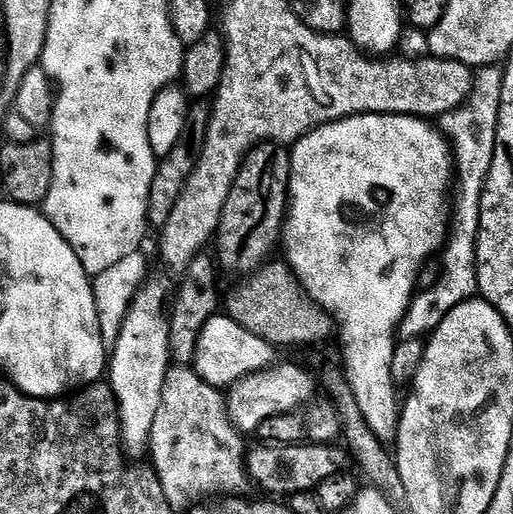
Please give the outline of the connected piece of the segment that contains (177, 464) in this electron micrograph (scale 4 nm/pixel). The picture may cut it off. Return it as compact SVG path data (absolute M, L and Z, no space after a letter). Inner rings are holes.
M174 365L166 376L166 384L162 390L162 403L159 404L158 415L155 416L151 428L148 453L152 456L152 469L157 471L157 478L166 488L179 488L179 468L225 468L225 474L237 476L239 470L247 470L247 446L241 443L242 435L233 426L226 410L226 403L218 387L207 384L198 376L196 369L188 365Z

